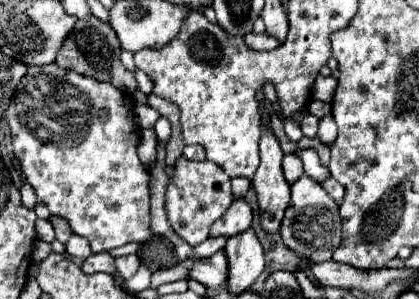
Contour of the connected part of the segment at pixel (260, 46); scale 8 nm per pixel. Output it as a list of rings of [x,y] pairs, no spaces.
[[[247,34],[245,36],[245,46],[249,50],[255,50],[255,52],[269,52],[269,50],[277,48],[279,42],[271,40],[271,36],[267,36],[267,34]]]

